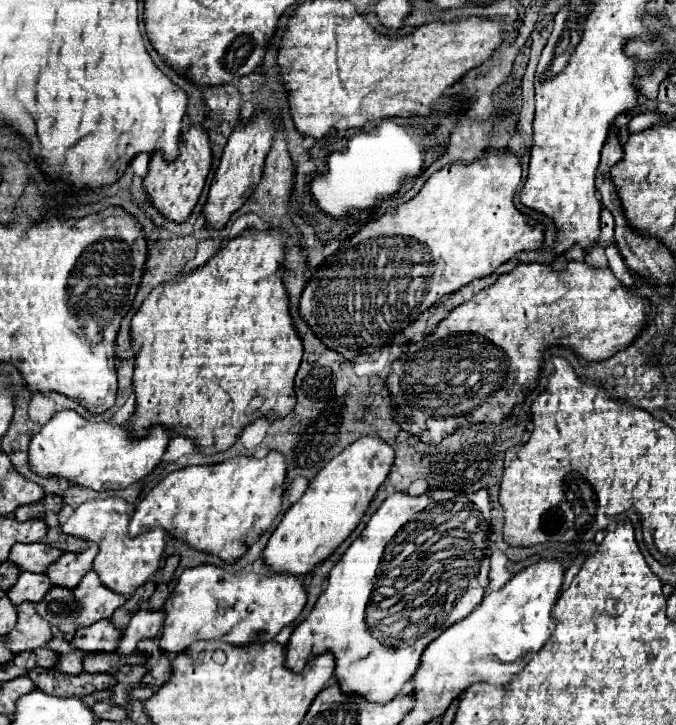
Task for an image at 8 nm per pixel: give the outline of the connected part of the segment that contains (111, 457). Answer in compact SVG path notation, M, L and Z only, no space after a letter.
M62 410L62 412L54 414L40 428L38 434L32 436L28 452L30 452L30 466L40 476L66 478L74 484L88 486L92 490L118 490L118 488L126 488L126 486L138 482L148 472L152 472L152 468L162 460L168 442L170 442L170 438L168 438L168 432L164 426L152 426L146 430L144 436L134 436L130 426L126 426L126 424L112 424L110 420L90 422L74 410Z

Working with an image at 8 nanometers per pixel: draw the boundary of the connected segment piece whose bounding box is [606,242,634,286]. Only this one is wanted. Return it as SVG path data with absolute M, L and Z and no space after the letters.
M614 242L606 246L606 256L608 256L608 266L610 266L610 270L614 272L614 276L616 276L618 280L622 280L624 286L632 286L634 280L632 280L632 276L630 276L630 270L626 268L624 258L620 256L618 248L614 246Z

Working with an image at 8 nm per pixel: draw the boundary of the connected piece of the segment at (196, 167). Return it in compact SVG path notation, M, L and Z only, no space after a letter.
M190 126L188 132L182 134L182 142L180 142L180 154L176 160L168 162L160 156L160 152L156 152L150 160L150 168L148 174L144 178L144 188L148 192L150 202L170 220L174 222L184 222L192 208L196 206L206 176L210 172L212 166L212 148L210 148L210 136L208 130L204 130L204 126Z

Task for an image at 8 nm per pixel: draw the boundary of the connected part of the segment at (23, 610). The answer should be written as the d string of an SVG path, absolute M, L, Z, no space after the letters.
M22 602L18 604L18 624L16 628L6 636L8 646L12 652L24 652L24 650L36 650L48 646L52 640L50 624L40 618L32 602Z

